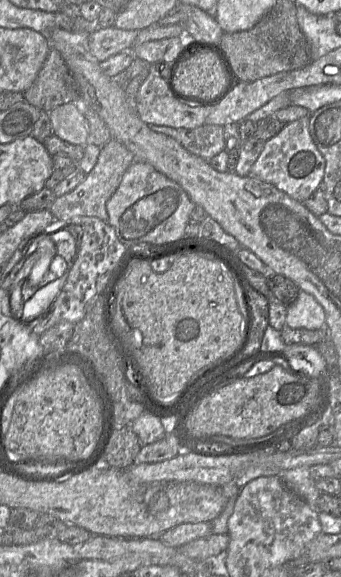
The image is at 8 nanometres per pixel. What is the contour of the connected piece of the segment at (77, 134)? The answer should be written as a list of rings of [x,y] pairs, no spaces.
[[[80,103],[59,105],[50,110],[48,116],[55,136],[72,145],[88,144],[89,129]]]

